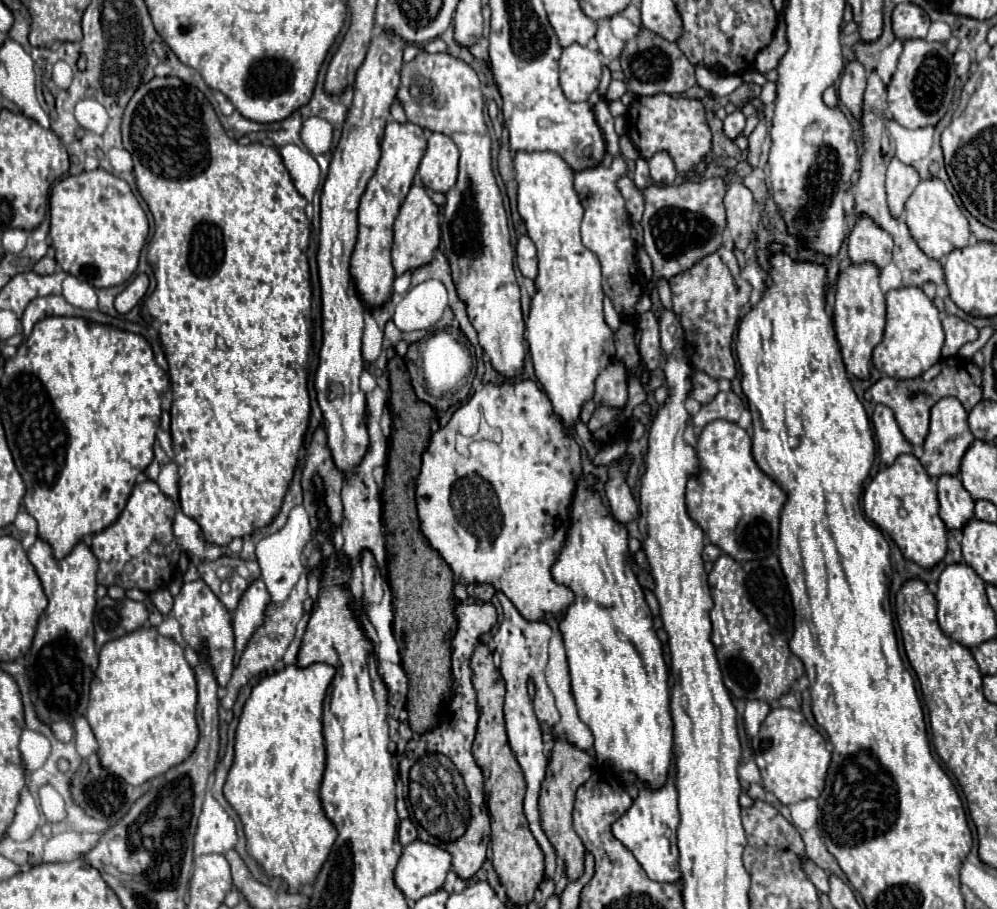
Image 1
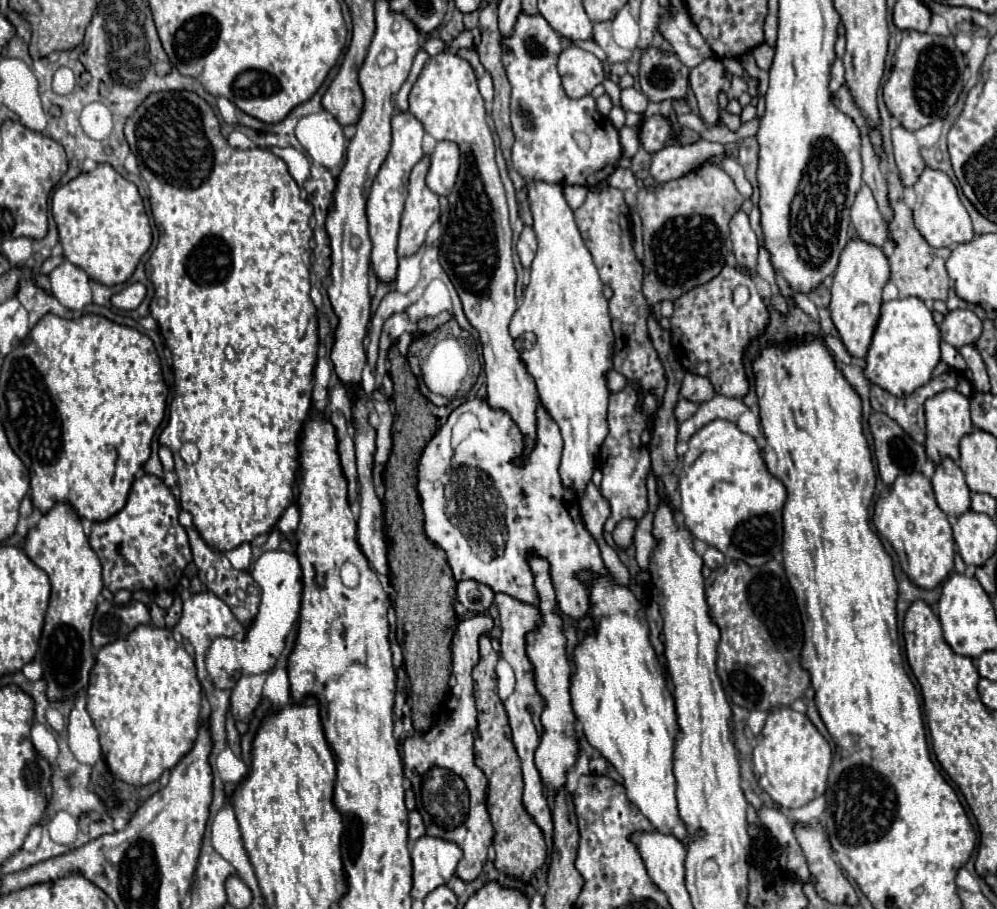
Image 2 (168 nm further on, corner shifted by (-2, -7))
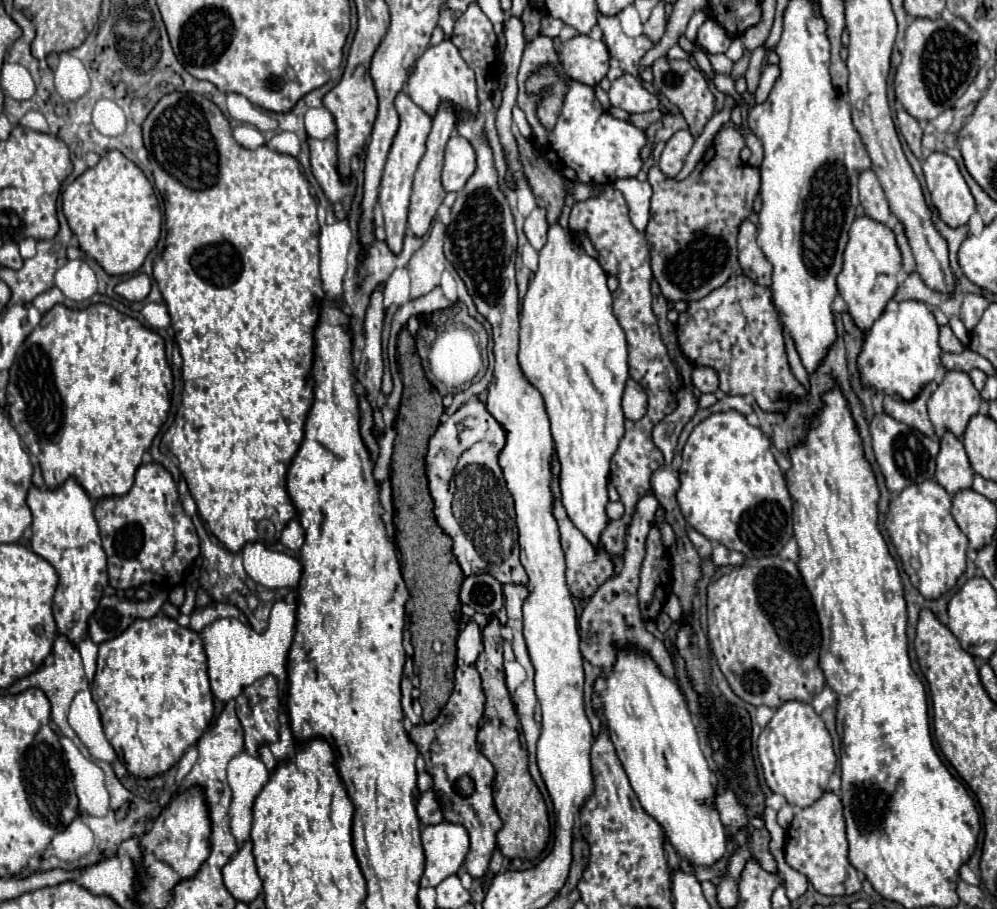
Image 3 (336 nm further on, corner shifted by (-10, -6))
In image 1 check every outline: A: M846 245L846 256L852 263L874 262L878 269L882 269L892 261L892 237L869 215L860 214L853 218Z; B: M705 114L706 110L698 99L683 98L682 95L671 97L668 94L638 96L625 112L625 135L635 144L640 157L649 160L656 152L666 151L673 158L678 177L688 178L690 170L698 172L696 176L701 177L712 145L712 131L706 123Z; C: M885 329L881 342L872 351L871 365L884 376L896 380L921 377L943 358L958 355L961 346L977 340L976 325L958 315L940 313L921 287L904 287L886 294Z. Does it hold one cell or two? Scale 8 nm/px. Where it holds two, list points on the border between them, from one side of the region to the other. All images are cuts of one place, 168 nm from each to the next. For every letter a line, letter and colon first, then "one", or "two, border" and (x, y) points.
A: one
B: one
C: two, border (942, 314), (940, 320), (944, 341), (940, 354), (943, 357)

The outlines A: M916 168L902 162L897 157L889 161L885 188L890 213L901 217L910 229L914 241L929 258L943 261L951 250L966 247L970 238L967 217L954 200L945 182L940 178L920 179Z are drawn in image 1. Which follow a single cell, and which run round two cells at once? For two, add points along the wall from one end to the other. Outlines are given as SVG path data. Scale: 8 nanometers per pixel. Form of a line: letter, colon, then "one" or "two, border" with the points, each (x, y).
A: two, border (920, 179), (905, 202), (902, 217)

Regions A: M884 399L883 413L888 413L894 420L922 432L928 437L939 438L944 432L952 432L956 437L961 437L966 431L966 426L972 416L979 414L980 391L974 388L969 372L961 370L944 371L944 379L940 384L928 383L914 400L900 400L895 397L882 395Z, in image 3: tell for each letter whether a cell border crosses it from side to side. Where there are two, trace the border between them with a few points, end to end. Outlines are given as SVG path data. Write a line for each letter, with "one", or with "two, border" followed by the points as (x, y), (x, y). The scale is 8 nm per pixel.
A: two, border (937, 384), (926, 403), (929, 421), (936, 437)

